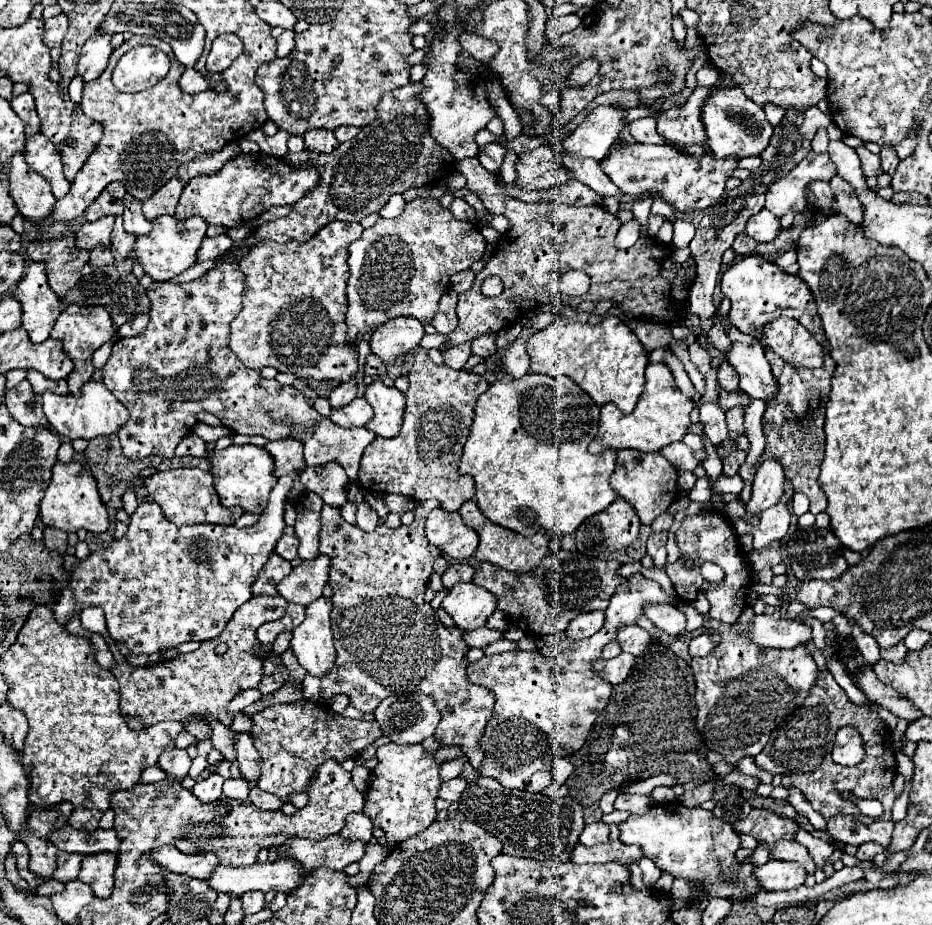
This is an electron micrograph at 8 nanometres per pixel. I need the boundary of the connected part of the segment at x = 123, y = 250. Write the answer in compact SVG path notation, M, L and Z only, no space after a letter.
M120 216L116 218L116 228L112 230L110 240L112 240L114 250L116 250L120 256L124 256L124 258L132 258L130 254L134 252L136 236L130 236L128 232L124 232L124 228L122 228L122 218L120 218Z

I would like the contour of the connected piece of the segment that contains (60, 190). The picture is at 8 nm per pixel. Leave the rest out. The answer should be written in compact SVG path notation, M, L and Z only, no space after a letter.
M44 134L26 138L26 162L32 170L42 174L52 184L52 192L56 198L66 196L66 190L70 190L70 182L64 178L58 150Z

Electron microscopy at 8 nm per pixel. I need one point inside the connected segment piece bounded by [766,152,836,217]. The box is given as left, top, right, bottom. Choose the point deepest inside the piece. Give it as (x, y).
(788, 195)

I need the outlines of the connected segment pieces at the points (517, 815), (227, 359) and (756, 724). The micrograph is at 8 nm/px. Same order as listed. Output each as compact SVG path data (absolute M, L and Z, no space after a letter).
M478 778L468 782L458 804L460 804L458 810L468 820L480 824L502 842L504 854L520 858L568 860L584 828L582 808L570 796L564 800L554 800L546 794L510 790L496 782L494 778Z
M234 262L218 264L208 270L202 278L188 284L162 282L152 284L148 288L148 298L152 302L150 324L136 338L120 338L112 346L112 354L102 368L106 388L128 408L130 418L126 428L118 432L122 452L130 460L146 458L146 456L164 456L174 458L174 448L178 442L192 432L196 414L210 412L224 426L228 426L234 434L256 434L268 440L284 440L296 438L304 444L304 458L308 466L322 466L328 462L338 462L350 482L358 480L360 458L364 448L376 438L374 432L366 428L340 428L330 418L320 416L294 386L280 386L276 380L266 380L260 376L260 370L246 368L230 350L230 322L240 312L242 292L244 292L244 276Z
M746 608L746 614L740 616L736 624L718 624L714 620L706 620L704 628L712 628L720 632L722 644L718 644L708 656L692 658L690 666L696 676L696 706L698 718L696 728L702 734L704 744L710 750L722 754L724 762L734 766L732 774L720 776L724 786L738 786L744 790L756 790L760 780L740 774L736 764L746 756L756 756L766 746L770 732L796 708L802 706L810 688L816 684L818 670L816 664L806 650L806 646L798 646L792 650L782 648L764 648L758 646L746 636L736 634L736 628L742 628L750 622L752 608Z

